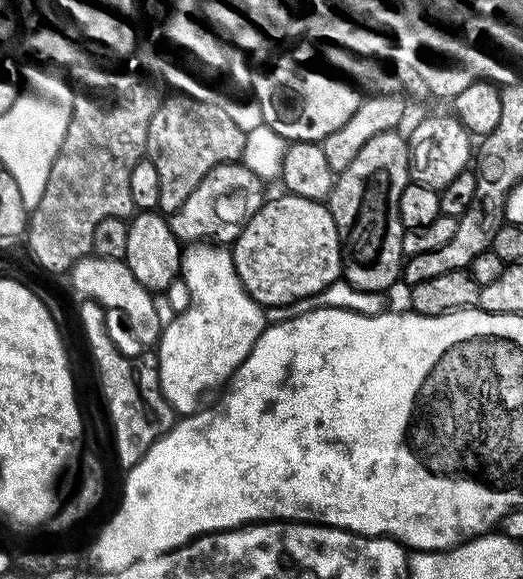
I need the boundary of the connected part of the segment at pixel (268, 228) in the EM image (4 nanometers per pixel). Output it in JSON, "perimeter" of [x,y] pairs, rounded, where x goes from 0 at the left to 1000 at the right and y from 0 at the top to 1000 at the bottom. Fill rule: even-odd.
{"perimeter":[[[549,332],[535,335],[533,342],[524,342],[518,349],[516,344],[503,347],[501,358],[482,375],[468,378],[467,389],[453,399],[455,413],[451,404],[447,425],[444,423],[455,482],[463,487],[465,499],[503,532],[570,525],[576,515],[598,516],[620,497],[654,480],[654,430],[629,354],[621,347],[600,347],[577,337]]]}

